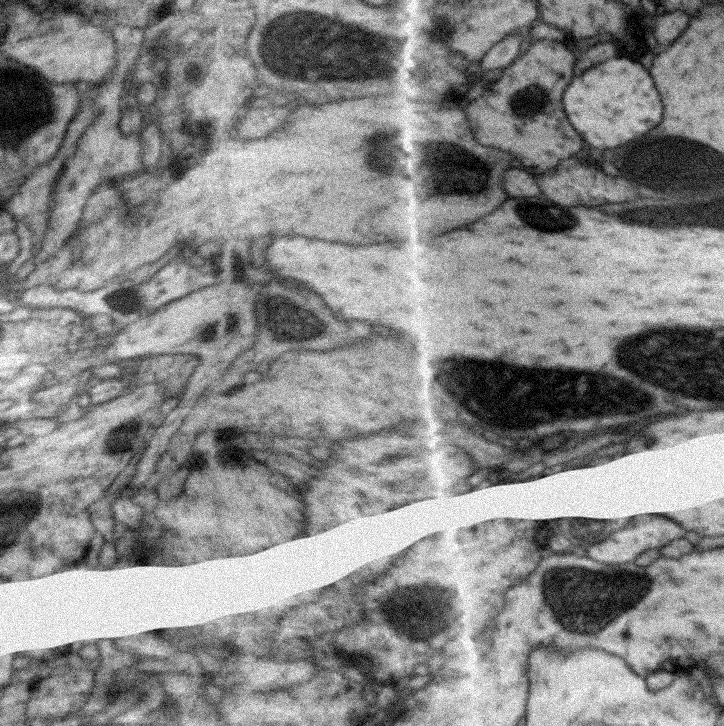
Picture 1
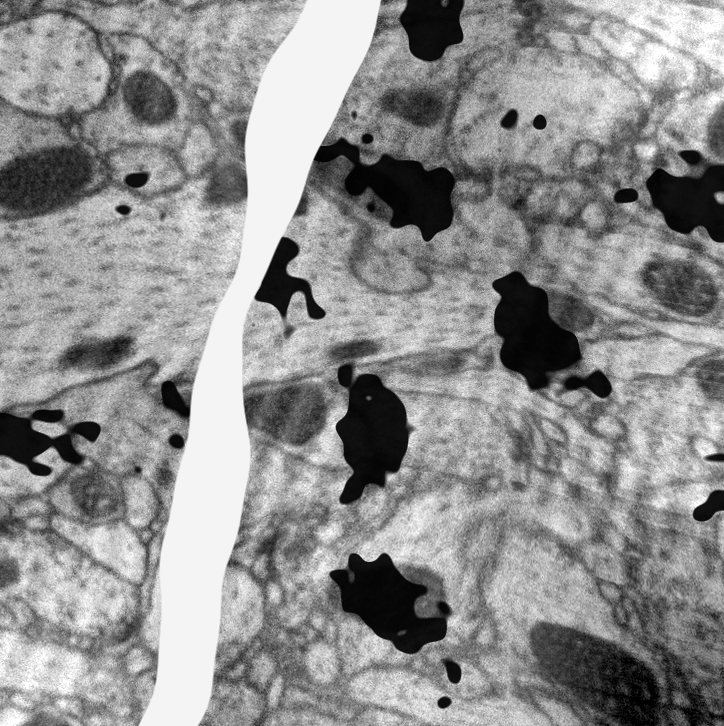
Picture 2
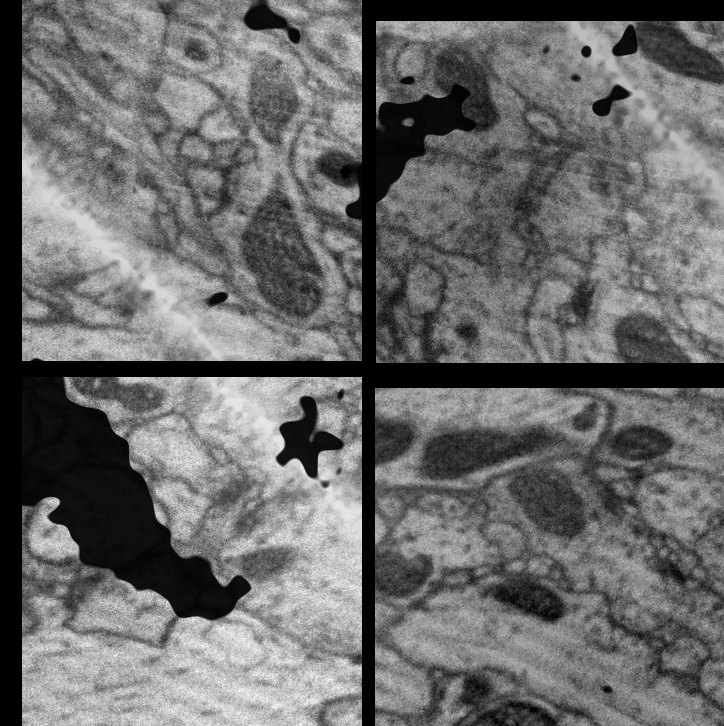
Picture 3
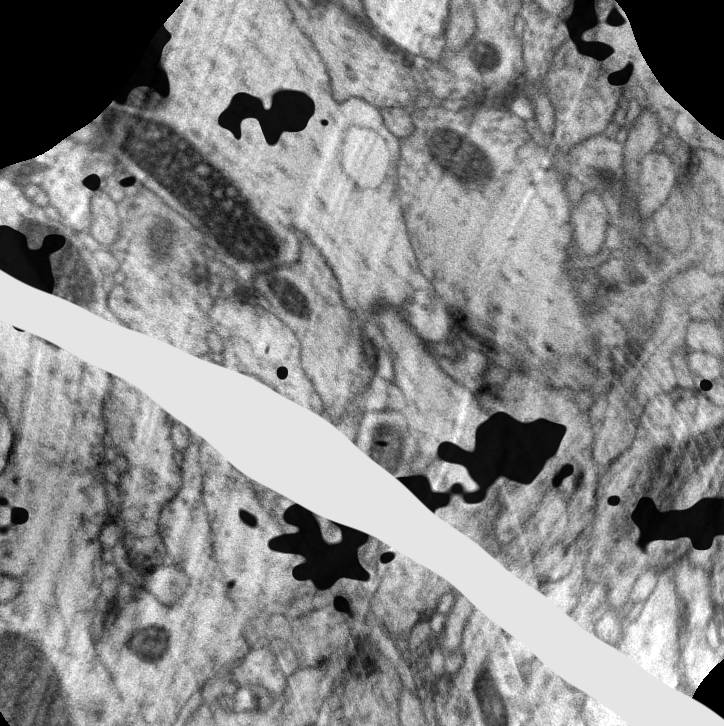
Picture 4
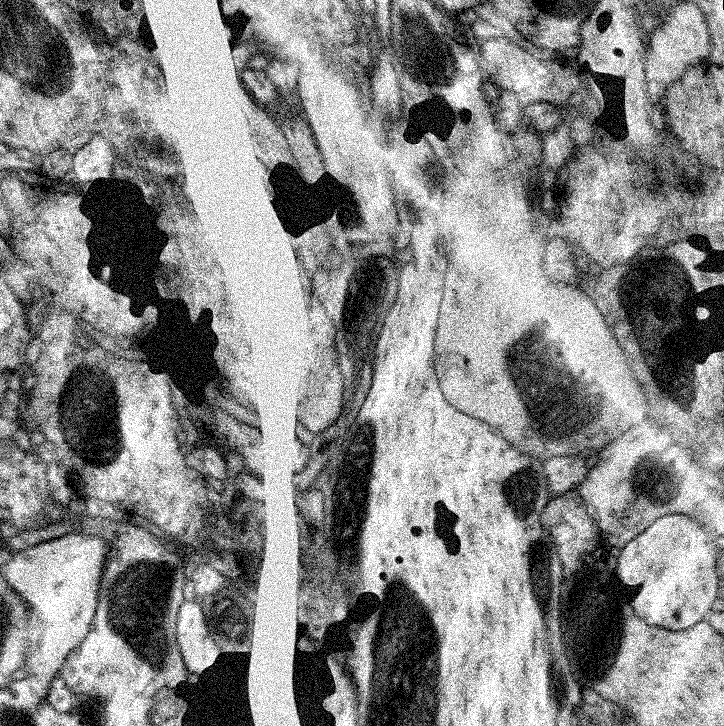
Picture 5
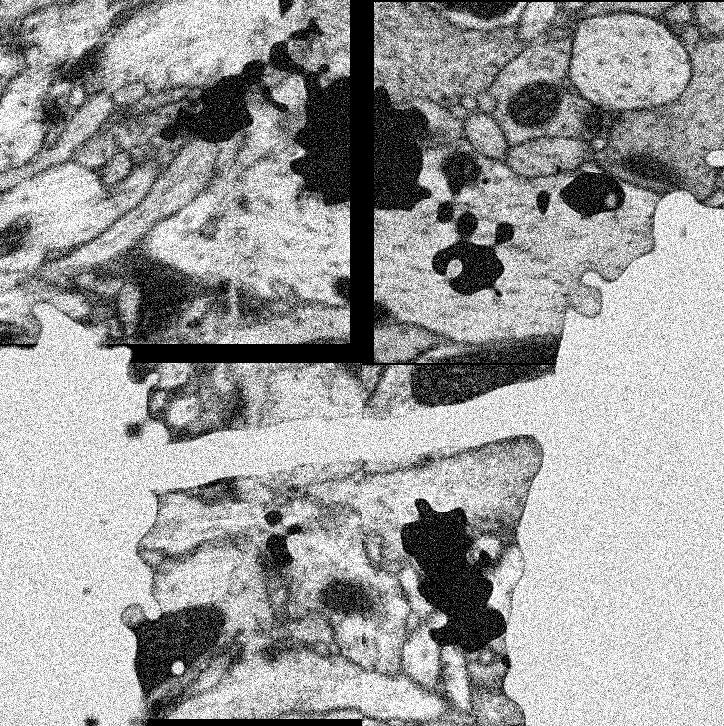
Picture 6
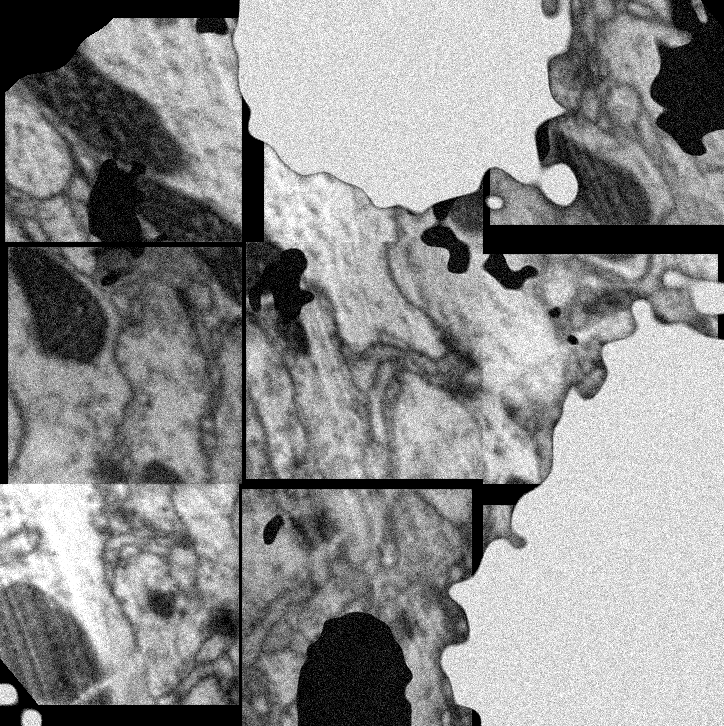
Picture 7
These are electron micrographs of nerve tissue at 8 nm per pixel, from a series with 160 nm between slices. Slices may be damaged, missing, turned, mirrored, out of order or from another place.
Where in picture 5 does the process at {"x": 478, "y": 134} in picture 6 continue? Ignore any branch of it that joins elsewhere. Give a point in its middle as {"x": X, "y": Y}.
{"x": 565, "y": 470}

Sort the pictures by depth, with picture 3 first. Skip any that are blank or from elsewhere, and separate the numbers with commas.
3, 4, 7, 1, 5, 2, 6

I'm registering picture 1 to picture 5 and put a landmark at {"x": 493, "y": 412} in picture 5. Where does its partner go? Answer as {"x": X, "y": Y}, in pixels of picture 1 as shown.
{"x": 432, "y": 217}

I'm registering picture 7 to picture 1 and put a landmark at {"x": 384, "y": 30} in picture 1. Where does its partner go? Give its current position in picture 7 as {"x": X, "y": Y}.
{"x": 587, "y": 135}

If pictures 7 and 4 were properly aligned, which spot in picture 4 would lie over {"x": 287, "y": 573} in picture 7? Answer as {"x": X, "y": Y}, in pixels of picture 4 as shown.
{"x": 283, "y": 587}

